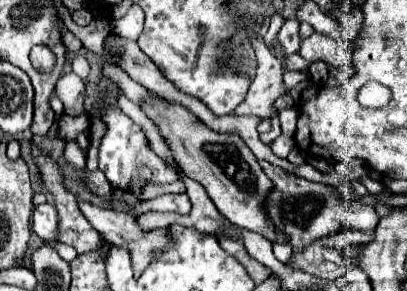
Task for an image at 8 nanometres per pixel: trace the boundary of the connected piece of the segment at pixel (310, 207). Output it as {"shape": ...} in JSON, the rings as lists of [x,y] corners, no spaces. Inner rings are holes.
{"shape":[[[259,160],[259,164],[275,184],[275,188],[271,190],[269,200],[267,200],[269,220],[291,238],[293,248],[305,248],[313,240],[329,236],[333,232],[339,232],[345,226],[353,226],[361,232],[373,232],[375,230],[379,216],[377,216],[373,206],[353,202],[347,208],[341,194],[335,188],[325,186],[325,184],[317,184],[317,182],[309,182],[305,178],[289,174],[283,168],[269,164],[267,160]]]}

